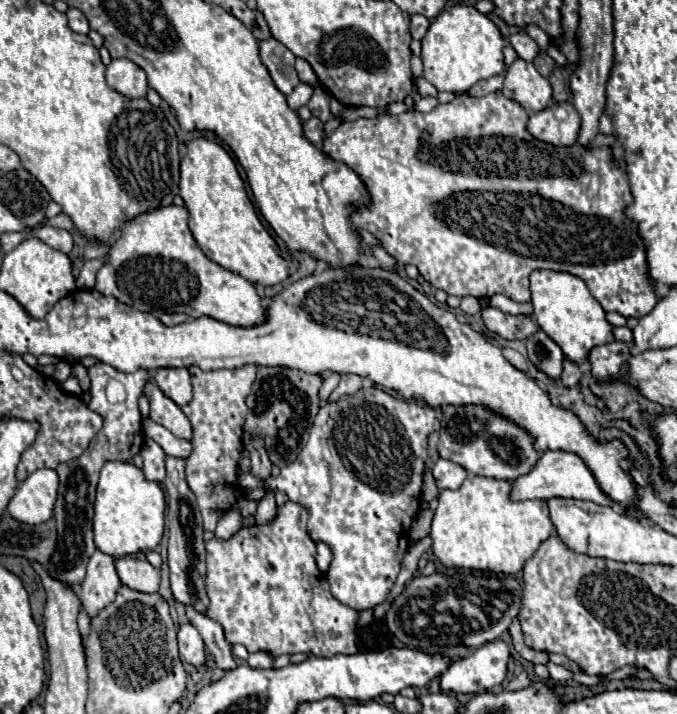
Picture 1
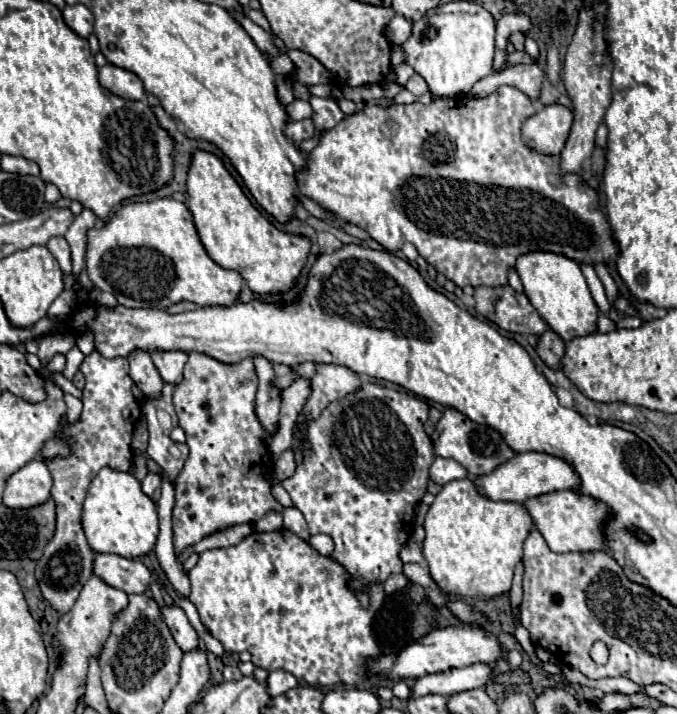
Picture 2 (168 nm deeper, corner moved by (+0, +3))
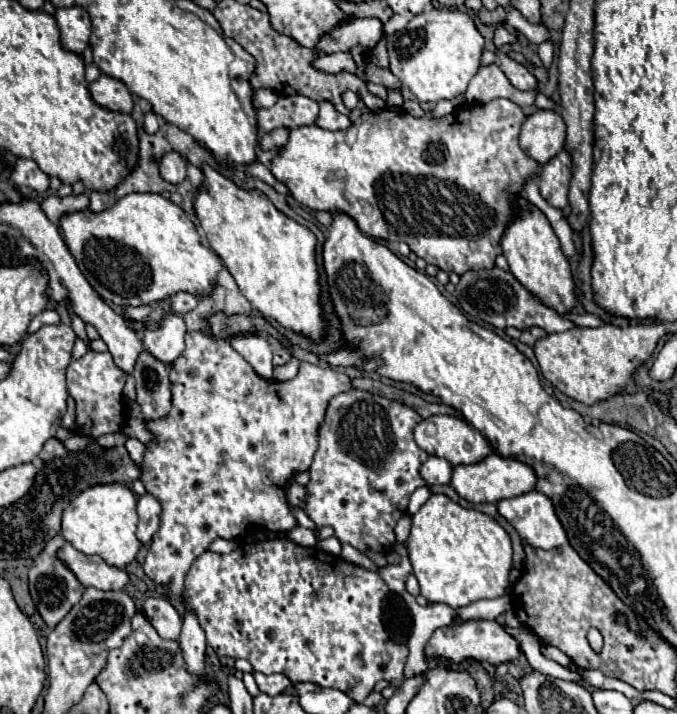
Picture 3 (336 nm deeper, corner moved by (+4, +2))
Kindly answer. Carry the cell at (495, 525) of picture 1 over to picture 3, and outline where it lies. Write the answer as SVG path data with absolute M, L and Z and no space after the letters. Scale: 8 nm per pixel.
M432 495L416 515L412 515L412 531L408 537L408 553L414 575L420 583L420 593L430 603L446 603L450 607L464 607L478 599L496 599L510 593L512 569L512 539L506 529L490 515L466 509L446 495Z

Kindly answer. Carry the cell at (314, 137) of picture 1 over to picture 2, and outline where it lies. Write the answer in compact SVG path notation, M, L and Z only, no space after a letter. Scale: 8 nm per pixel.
M308 118L308 120L298 120L298 122L288 122L286 128L284 128L286 138L288 138L290 142L294 142L294 144L300 144L302 140L312 138L314 132L316 132L316 130L314 130L314 124L312 124L310 118Z

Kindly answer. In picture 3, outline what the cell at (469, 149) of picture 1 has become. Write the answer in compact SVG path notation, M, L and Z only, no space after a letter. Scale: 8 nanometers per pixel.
M492 99L488 103L462 107L462 109L458 109L458 113L450 113L444 117L434 117L432 111L426 111L422 117L412 117L406 111L382 109L378 113L360 115L344 131L328 131L318 125L296 127L296 129L292 129L292 135L290 135L286 147L282 147L278 157L272 161L272 173L280 183L284 183L290 189L290 193L296 201L310 207L312 211L346 213L356 221L358 229L362 233L366 233L368 237L382 239L382 241L404 241L426 263L432 263L446 273L464 275L466 271L480 271L480 269L494 267L496 257L502 253L502 245L500 245L502 235L506 233L510 223L518 217L516 201L518 201L518 197L524 197L524 183L540 171L540 165L518 147L518 133L520 133L520 125L524 123L524 119L526 119L526 115L522 113L522 109L516 103L512 103L510 99Z

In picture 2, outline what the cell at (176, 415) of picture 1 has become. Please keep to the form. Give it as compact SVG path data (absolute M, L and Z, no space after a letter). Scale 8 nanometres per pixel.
M136 350L136 354L128 354L128 364L130 364L130 376L134 384L148 396L156 398L162 390L164 380L160 378L156 366L152 364L152 358L144 350Z

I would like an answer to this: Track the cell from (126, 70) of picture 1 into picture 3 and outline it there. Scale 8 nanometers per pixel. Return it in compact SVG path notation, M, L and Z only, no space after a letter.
M100 75L94 83L90 83L90 95L98 105L108 107L110 111L130 113L134 105L134 99L128 87L122 81L108 75Z

